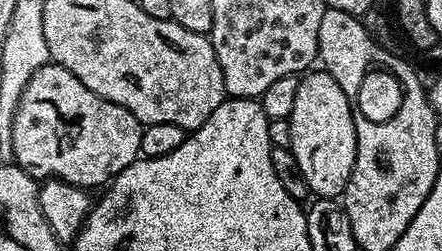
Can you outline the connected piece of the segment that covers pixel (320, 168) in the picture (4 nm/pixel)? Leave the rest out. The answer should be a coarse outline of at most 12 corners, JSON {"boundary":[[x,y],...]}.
{"boundary":[[327,70],[300,78],[290,149],[316,198],[339,199],[354,116]]}

